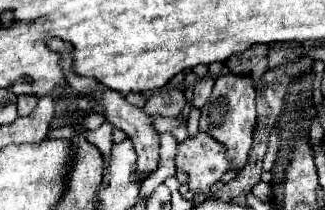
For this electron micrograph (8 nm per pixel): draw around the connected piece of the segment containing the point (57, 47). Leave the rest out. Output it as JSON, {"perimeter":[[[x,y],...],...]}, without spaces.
{"perimeter":[[[49,38],[49,40],[47,40],[47,46],[59,54],[59,58],[61,58],[59,64],[61,64],[61,68],[63,68],[65,80],[67,80],[69,88],[73,90],[73,94],[85,94],[85,96],[93,98],[93,100],[103,108],[105,118],[107,118],[115,128],[123,130],[123,132],[133,140],[133,146],[135,146],[135,152],[137,152],[137,170],[139,170],[141,174],[151,174],[151,172],[157,168],[157,162],[159,162],[159,132],[151,126],[149,116],[147,116],[141,108],[129,104],[119,92],[113,92],[113,90],[105,88],[103,84],[99,84],[99,82],[93,80],[93,78],[85,78],[85,76],[79,76],[77,72],[73,72],[73,46],[71,46],[69,42],[65,42],[65,40],[61,40],[61,38]]]}

